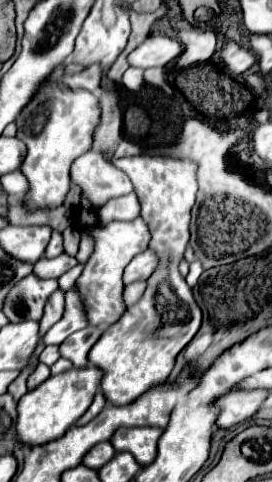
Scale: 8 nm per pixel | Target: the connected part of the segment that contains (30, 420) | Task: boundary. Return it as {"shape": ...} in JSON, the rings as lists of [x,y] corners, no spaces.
{"shape":[[[86,366],[84,370],[68,370],[58,376],[50,376],[38,388],[30,390],[18,400],[18,420],[16,420],[16,440],[28,446],[42,446],[52,440],[58,440],[66,434],[68,428],[76,424],[80,414],[88,410],[88,402],[92,402],[92,394],[100,386],[100,370],[96,366]]]}

